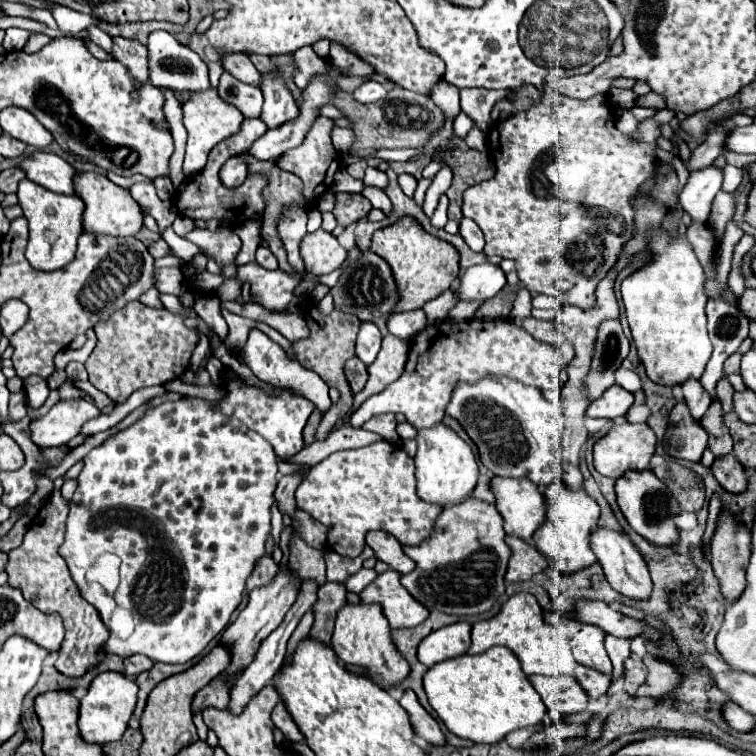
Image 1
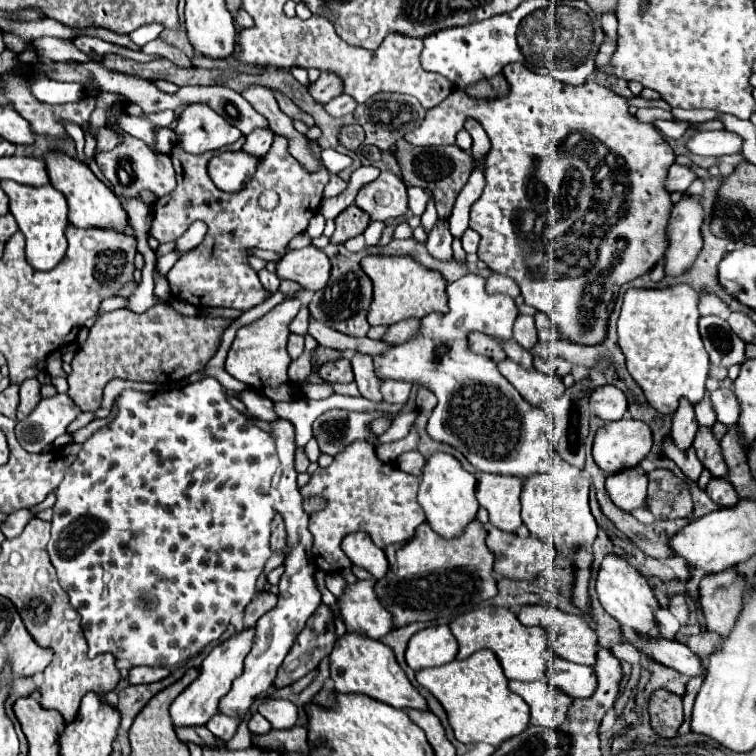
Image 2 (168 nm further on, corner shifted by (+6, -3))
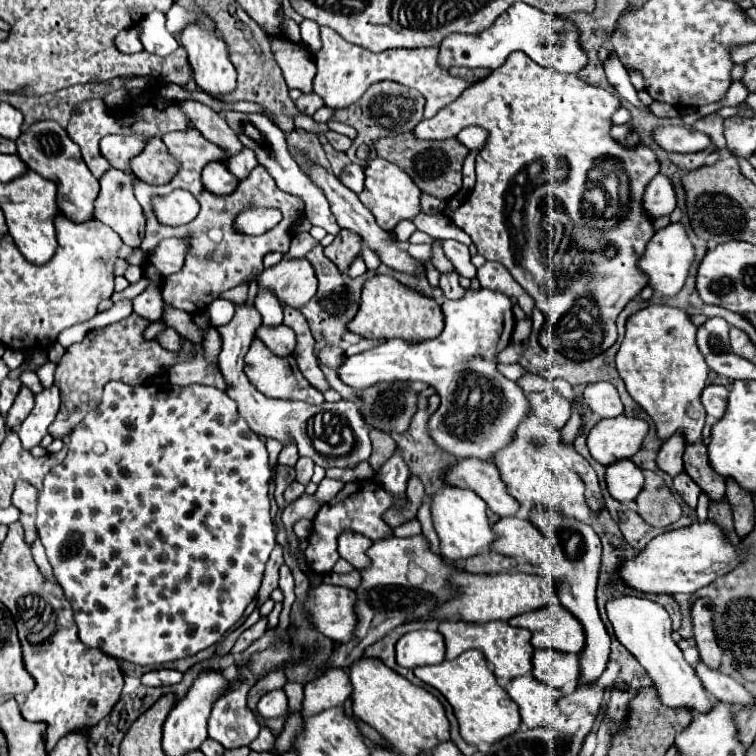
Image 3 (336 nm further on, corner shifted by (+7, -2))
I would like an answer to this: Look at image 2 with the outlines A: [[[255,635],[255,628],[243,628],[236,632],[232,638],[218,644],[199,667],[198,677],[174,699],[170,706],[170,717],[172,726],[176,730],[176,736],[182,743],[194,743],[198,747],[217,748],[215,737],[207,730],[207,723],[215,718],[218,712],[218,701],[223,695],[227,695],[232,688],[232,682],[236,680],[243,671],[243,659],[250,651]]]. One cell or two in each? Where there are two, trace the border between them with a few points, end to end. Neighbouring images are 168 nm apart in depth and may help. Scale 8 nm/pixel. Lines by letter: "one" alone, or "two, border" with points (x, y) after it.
A: two, border (204, 726), (182, 726), (175, 729)

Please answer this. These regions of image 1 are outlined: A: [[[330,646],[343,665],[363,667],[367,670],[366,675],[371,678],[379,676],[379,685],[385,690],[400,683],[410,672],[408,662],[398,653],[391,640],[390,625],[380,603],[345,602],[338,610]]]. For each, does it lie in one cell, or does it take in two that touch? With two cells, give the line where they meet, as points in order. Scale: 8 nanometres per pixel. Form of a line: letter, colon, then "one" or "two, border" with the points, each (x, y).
A: one

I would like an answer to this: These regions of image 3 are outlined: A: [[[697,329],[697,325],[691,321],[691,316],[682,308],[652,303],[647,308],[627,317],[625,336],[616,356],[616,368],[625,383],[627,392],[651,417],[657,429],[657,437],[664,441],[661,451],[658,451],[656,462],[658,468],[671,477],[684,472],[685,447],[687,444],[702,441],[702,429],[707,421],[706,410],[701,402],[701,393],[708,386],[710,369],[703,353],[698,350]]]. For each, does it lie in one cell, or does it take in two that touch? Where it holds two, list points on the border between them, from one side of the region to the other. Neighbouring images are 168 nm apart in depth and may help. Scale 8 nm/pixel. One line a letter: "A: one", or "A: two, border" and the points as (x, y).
A: two, border (663, 440), (674, 432), (680, 431), (687, 443)

